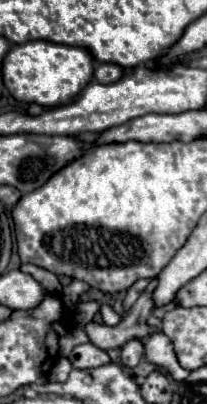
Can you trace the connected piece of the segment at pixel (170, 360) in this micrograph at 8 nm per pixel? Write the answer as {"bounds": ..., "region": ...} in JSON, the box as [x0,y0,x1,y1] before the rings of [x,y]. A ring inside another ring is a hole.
{"bounds":[145,331,190,381],"region":[[[161,331],[157,335],[151,335],[145,341],[145,359],[151,365],[163,367],[175,381],[183,381],[190,373],[179,365],[171,339],[165,333],[161,333]]]}

